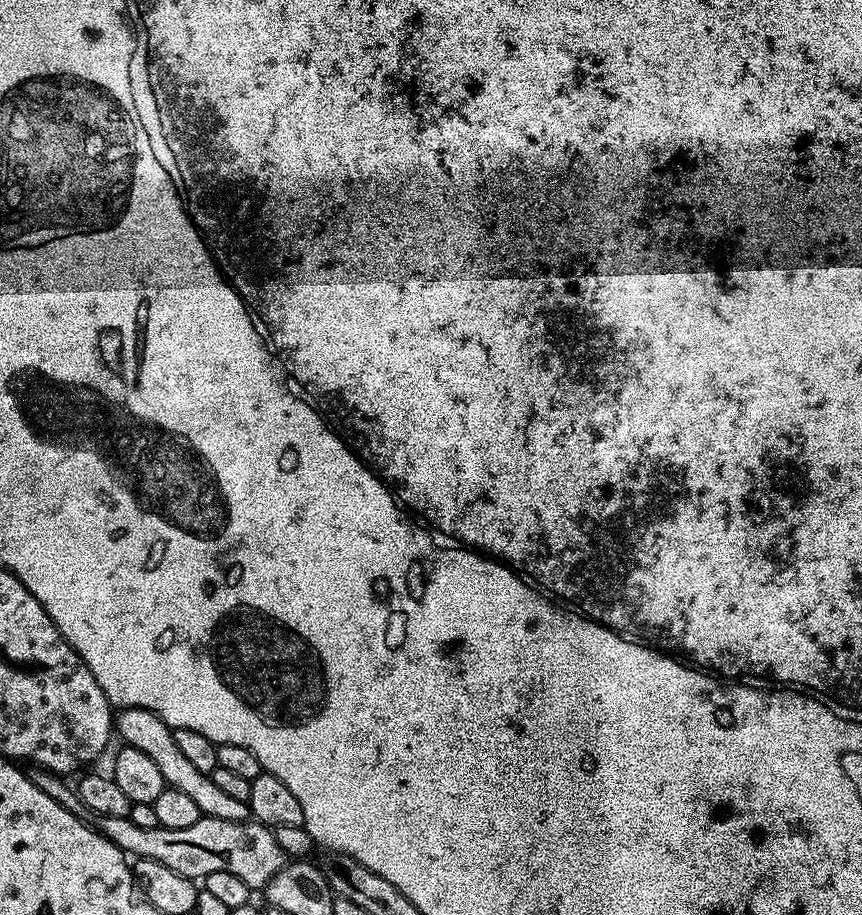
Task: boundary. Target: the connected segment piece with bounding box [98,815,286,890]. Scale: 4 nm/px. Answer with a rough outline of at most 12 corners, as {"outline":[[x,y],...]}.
{"outline":[[102,816],[129,857],[193,882],[238,874],[264,890],[286,865],[273,829],[201,816],[146,830]]}

